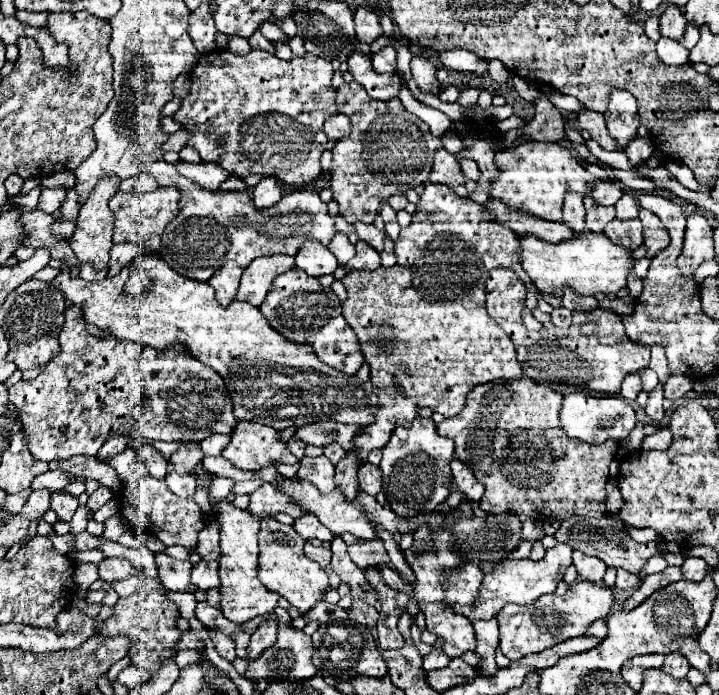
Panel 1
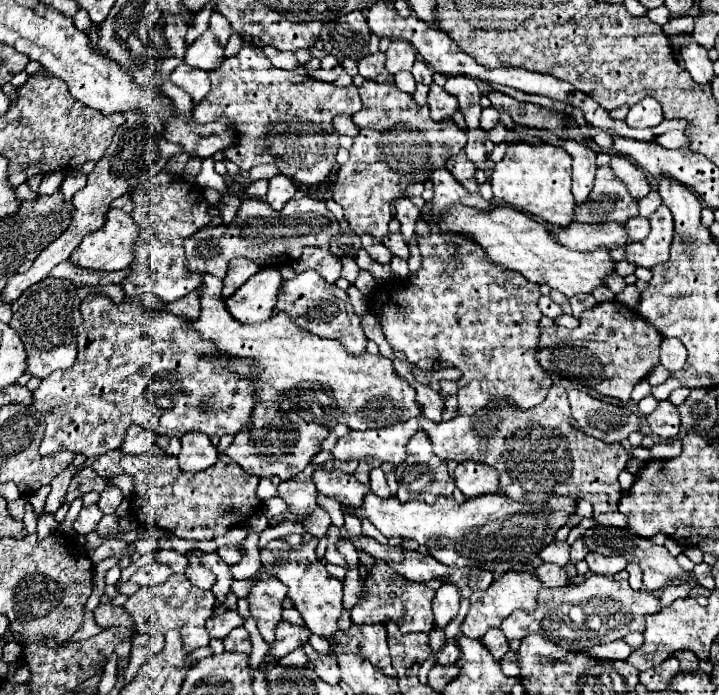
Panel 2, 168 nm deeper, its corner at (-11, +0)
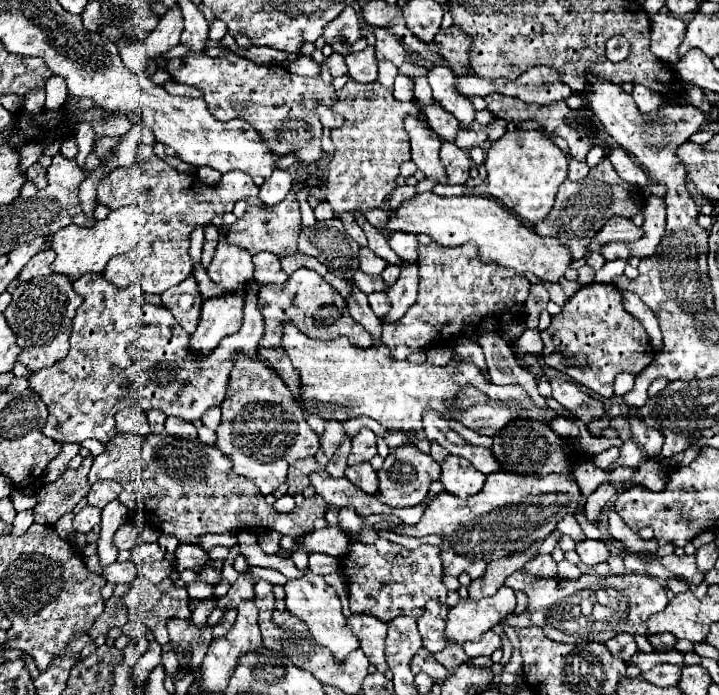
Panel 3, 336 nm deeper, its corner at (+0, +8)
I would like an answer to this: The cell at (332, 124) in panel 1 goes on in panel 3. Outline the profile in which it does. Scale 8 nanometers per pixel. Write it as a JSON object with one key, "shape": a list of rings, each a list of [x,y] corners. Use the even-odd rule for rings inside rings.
{"shape":[[[319,106],[317,114],[319,114],[319,120],[325,128],[339,128],[343,124],[343,118],[339,114],[333,114],[331,108],[327,108],[327,106]]]}

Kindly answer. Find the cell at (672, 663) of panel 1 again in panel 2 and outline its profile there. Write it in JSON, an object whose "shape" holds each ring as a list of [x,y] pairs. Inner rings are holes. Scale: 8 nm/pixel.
{"shape":[[[680,650],[680,652],[674,652],[674,658],[680,662],[680,672],[694,672],[694,670],[698,670],[700,658],[696,658],[694,652]]]}

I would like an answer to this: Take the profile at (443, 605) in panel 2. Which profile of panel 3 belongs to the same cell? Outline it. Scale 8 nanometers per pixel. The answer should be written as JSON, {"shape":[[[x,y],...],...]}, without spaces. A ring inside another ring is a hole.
{"shape":[[[431,602],[427,606],[427,610],[423,612],[423,616],[417,620],[417,626],[419,626],[419,632],[421,632],[421,638],[423,638],[423,646],[429,650],[429,652],[439,652],[445,648],[445,616],[447,616],[449,608],[445,604],[437,604],[437,602]]]}

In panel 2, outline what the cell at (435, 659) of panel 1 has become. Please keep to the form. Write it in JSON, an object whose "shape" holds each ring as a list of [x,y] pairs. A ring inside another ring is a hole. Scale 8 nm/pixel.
{"shape":[[[446,642],[446,646],[436,654],[436,664],[440,666],[448,666],[448,664],[454,664],[458,660],[458,648],[454,642]]]}

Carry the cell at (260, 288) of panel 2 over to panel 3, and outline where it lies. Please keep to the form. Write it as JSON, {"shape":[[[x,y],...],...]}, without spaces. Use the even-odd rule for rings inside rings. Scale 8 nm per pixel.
{"shape":[[[233,292],[229,296],[211,298],[203,302],[199,328],[189,340],[189,352],[207,356],[217,344],[241,328],[245,292]]]}

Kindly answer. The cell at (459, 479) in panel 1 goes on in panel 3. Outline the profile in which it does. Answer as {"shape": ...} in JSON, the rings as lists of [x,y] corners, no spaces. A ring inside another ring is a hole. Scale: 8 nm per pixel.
{"shape":[[[447,456],[445,462],[441,464],[441,484],[445,488],[445,492],[455,494],[459,498],[469,498],[473,494],[477,494],[483,484],[485,484],[485,476],[473,468],[473,464],[461,456]]]}

